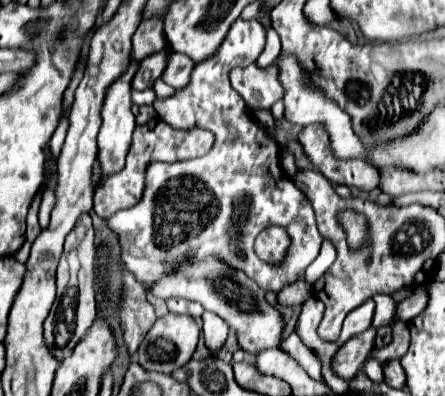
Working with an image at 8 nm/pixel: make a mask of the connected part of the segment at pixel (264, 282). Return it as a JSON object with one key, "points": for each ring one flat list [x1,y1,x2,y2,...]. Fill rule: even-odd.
{"points":[[239,18,231,26,223,44,217,48,215,56,209,56,207,60,203,60,203,64,195,66,189,86,183,90,177,90,171,98,163,98,155,102,157,114,167,124,205,124,205,130,215,134,215,144,207,156,201,156,195,160,183,160,173,164,153,162,147,168,145,194,141,202,129,210,119,210,107,220,111,230,119,234,123,262,127,264,127,270,133,272,147,290,151,290,149,286,155,280,159,280,159,276,177,272,183,266,183,262,217,258,235,270,243,270,247,278,255,280,263,290,279,292,283,286,293,284,297,278,301,278,305,268,319,254,323,236,317,230,311,202,299,188,295,188,289,176,285,176,281,168,281,152,279,152,281,148,271,138,271,134,267,134,263,126,251,120,245,100,231,88,231,82,229,82,229,72,233,68,249,66,257,62,259,54,265,48,265,38,267,38,267,28,261,22],[269,226,283,226,287,228,287,234,291,236,287,262,281,266,273,266,259,260,253,250,253,242,257,234]]}

